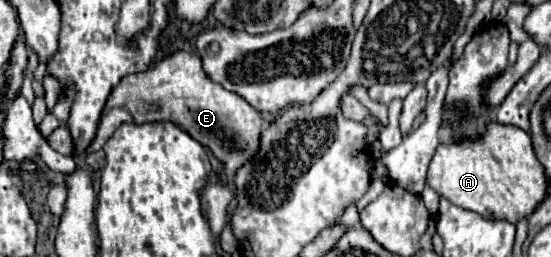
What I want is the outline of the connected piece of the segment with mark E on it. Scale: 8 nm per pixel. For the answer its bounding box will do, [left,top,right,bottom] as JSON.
[89,52,263,194]

